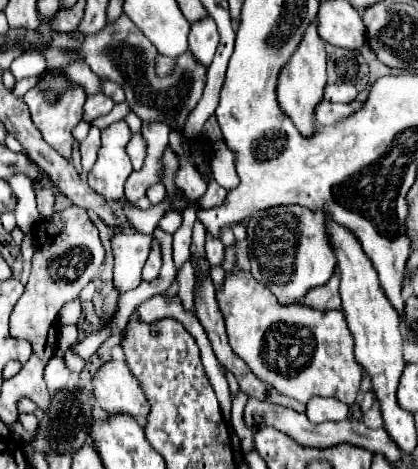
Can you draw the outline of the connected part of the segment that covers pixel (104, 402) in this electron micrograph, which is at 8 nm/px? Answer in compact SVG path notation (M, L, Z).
M108 361L94 377L94 397L108 413L128 413L146 421L150 403L138 379L126 367L126 361Z

